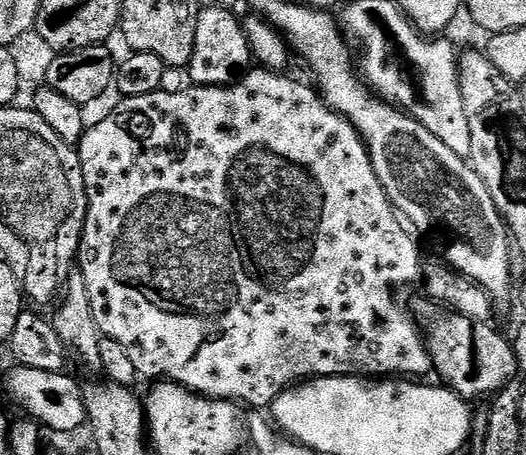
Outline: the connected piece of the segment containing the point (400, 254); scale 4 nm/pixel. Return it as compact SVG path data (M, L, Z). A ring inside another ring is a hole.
M275 69L255 70L259 71L248 70L221 87L187 85L184 91L160 89L145 93L145 97L126 97L112 115L100 123L92 122L80 137L77 150L87 190L87 216L77 269L83 275L89 309L100 336L117 341L129 353L129 361L140 376L179 383L209 399L229 399L252 409L266 408L286 388L312 377L426 376L423 374L430 372L432 365L424 332L419 332L410 313L391 292L391 287L411 283L418 275L420 278L419 247L391 206L381 181L377 181L363 139L347 119L327 108L314 86L306 87ZM179 130L183 130L183 151L171 155L179 147Z

